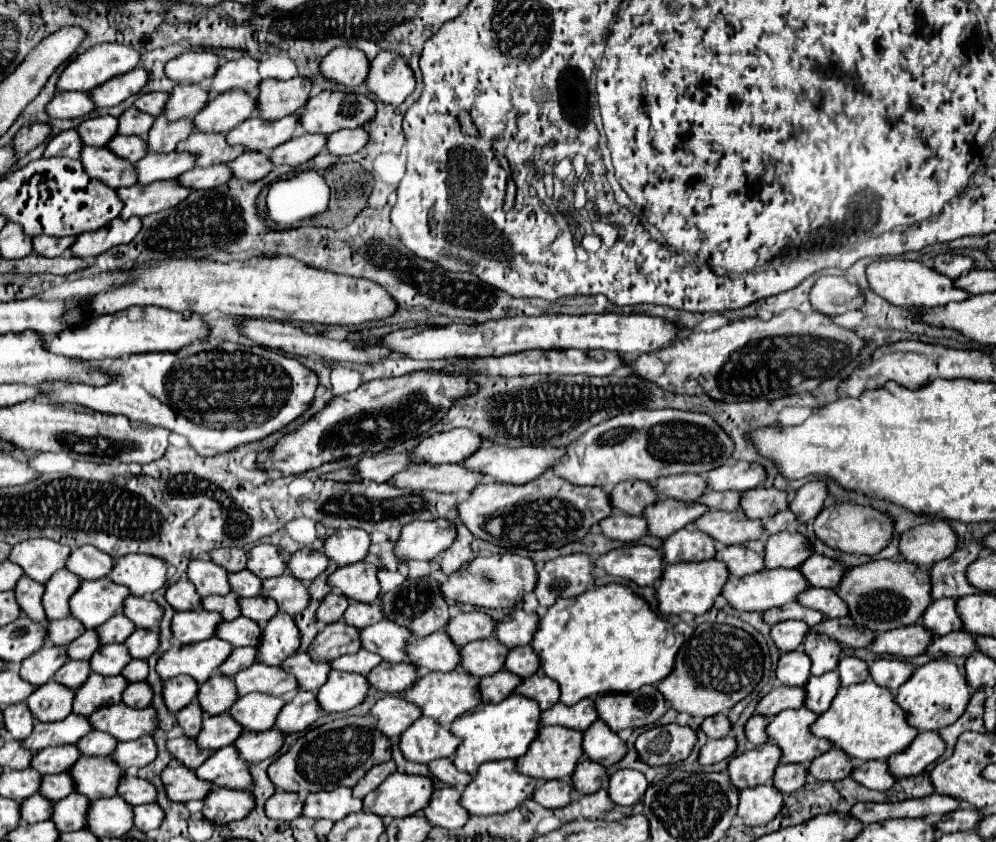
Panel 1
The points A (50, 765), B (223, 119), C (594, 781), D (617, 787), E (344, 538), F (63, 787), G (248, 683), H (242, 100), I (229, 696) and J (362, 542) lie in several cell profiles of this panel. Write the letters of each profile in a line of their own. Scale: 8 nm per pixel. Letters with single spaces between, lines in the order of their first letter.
A
B H
C
D
E J
F
G
I

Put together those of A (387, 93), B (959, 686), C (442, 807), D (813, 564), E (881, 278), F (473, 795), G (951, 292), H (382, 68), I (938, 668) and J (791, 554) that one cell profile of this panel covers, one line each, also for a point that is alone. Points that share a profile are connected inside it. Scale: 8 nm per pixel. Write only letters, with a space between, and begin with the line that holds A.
A H
B I
C
D
E G
F
J

